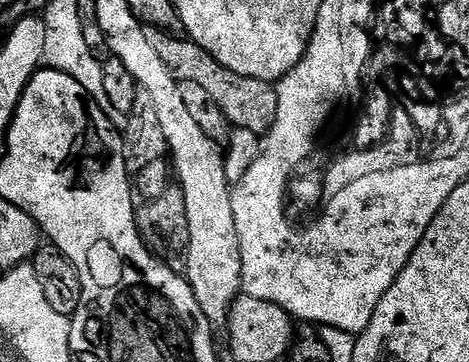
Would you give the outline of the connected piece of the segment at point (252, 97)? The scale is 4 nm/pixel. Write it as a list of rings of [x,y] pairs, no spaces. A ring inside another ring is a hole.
[[[146,29],[146,40],[150,40],[154,52],[170,68],[170,72],[176,77],[177,82],[193,82],[210,92],[214,104],[222,108],[222,112],[228,117],[229,123],[238,129],[249,129],[259,136],[267,135],[272,125],[280,116],[280,97],[276,94],[273,83],[254,80],[250,76],[238,76],[238,72],[230,72],[210,52],[206,52],[200,45],[184,36],[169,34],[167,30]]]

